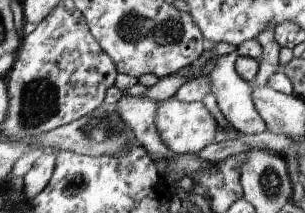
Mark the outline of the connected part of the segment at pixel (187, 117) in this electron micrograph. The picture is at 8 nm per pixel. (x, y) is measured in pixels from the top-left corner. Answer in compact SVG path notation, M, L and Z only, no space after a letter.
M171 97L157 104L156 128L162 141L176 155L196 155L216 140L217 121L201 102L184 103Z

